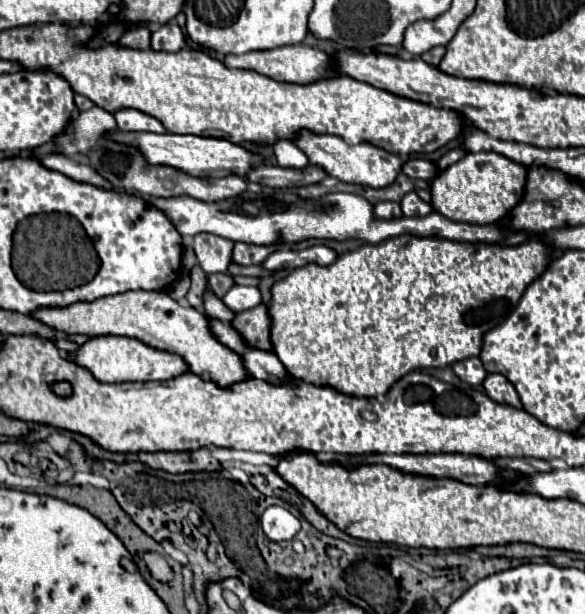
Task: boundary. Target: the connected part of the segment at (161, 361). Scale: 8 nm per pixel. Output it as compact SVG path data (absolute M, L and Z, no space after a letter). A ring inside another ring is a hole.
M93 337L81 349L71 355L71 359L83 367L87 367L95 379L103 383L123 383L123 381L167 381L187 373L187 363L179 359L179 355L171 351L155 351L155 347L147 347L147 343L139 343L139 339L131 337Z

